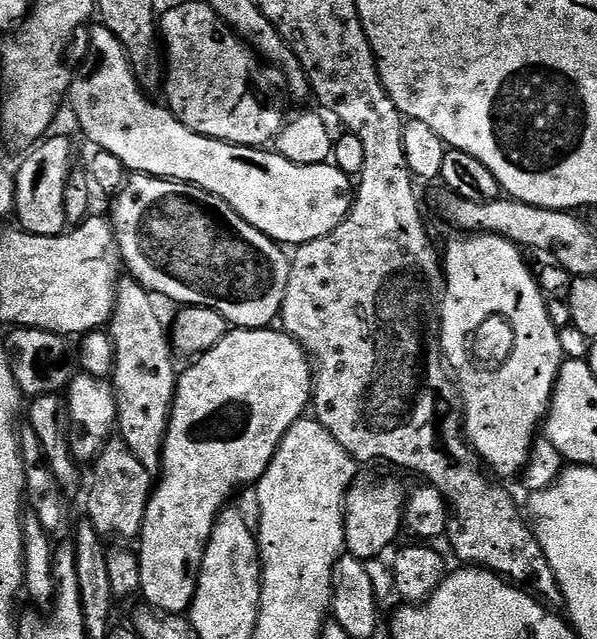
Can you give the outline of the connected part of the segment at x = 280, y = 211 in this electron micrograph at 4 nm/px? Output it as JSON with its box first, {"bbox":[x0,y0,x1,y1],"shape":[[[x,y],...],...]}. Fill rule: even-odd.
{"bbox":[66,26,354,246],"shape":[[[97,26],[92,32],[92,37],[88,40],[88,57],[84,60],[84,65],[80,68],[80,73],[75,73],[74,79],[68,85],[66,93],[67,99],[72,100],[72,112],[76,115],[76,120],[80,123],[80,128],[84,131],[84,136],[93,145],[93,149],[100,149],[102,151],[109,151],[118,158],[119,162],[124,164],[124,167],[129,173],[139,174],[141,176],[160,176],[164,180],[177,180],[183,184],[193,184],[202,190],[206,190],[215,196],[221,196],[231,208],[236,211],[242,218],[246,218],[246,222],[250,222],[250,226],[254,226],[254,230],[262,230],[262,234],[266,234],[271,240],[275,240],[281,246],[299,246],[322,238],[326,234],[330,234],[336,229],[340,223],[348,216],[349,210],[352,208],[352,201],[354,199],[354,180],[353,177],[348,176],[345,172],[337,168],[331,162],[323,164],[314,163],[300,163],[298,161],[288,161],[282,157],[275,150],[265,150],[263,147],[257,146],[255,148],[246,148],[243,144],[226,144],[222,140],[215,140],[209,136],[198,134],[194,130],[190,130],[184,123],[173,114],[171,108],[165,106],[163,103],[155,104],[152,100],[147,100],[145,89],[140,87],[136,76],[132,72],[132,64],[128,60],[128,54],[125,52],[122,42],[118,42],[118,38],[110,31],[109,28]]]}

